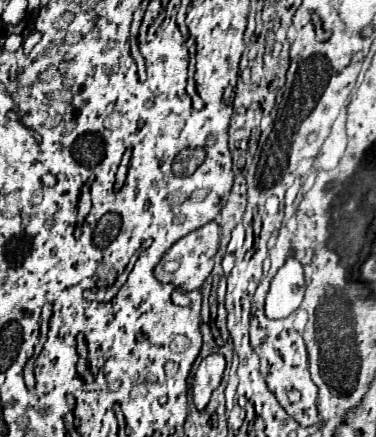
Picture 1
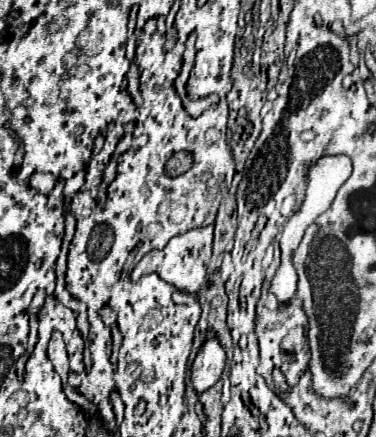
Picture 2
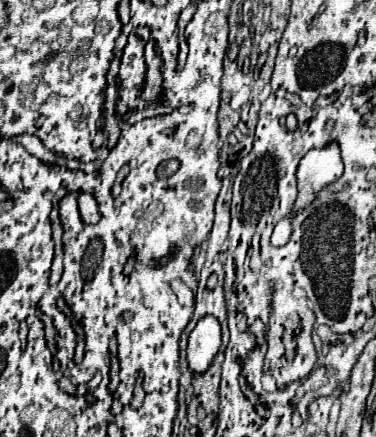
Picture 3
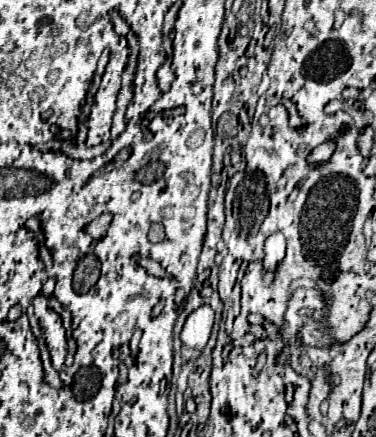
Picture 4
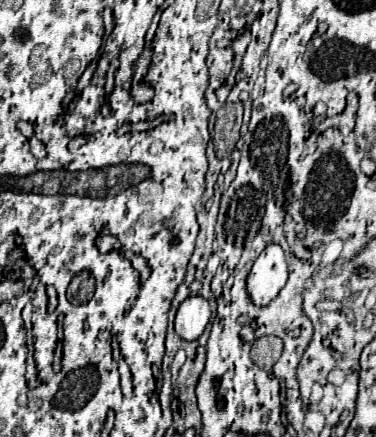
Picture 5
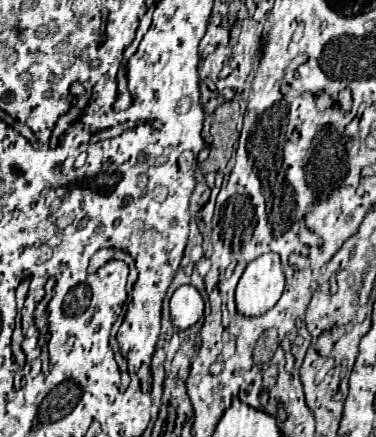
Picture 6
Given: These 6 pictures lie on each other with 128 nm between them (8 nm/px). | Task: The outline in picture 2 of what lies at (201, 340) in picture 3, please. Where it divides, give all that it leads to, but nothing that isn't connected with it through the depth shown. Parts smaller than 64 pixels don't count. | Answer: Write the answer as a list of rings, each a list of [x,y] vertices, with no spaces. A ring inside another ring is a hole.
[[[208,338],[204,346],[200,348],[194,364],[192,364],[192,386],[200,394],[208,388],[212,388],[226,366],[226,354],[224,348],[216,338]]]

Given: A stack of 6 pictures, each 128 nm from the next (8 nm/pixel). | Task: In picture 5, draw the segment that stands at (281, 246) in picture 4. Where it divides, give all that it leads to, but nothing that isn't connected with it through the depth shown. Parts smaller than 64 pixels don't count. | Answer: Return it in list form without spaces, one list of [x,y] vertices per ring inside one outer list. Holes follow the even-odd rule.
[[[268,244],[256,258],[250,276],[248,292],[256,306],[266,306],[282,290],[288,278],[288,266],[284,250],[278,244]]]

